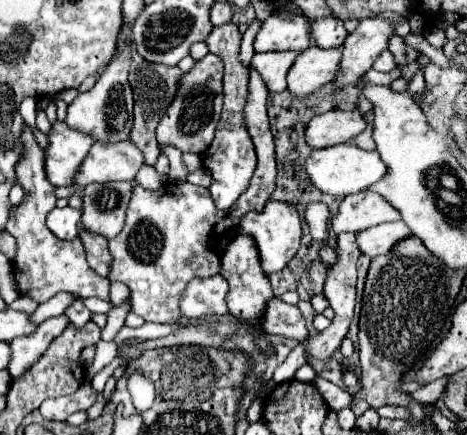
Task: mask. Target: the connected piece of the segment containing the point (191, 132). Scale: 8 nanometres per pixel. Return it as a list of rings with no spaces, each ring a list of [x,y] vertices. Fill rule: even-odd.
[[[206,54],[202,60],[196,62],[196,66],[186,72],[180,80],[178,96],[166,110],[166,116],[162,116],[156,136],[162,146],[174,146],[182,152],[194,152],[194,154],[204,154],[206,148],[210,146],[220,112],[222,112],[222,74],[224,74],[224,64],[222,58],[216,54]]]

